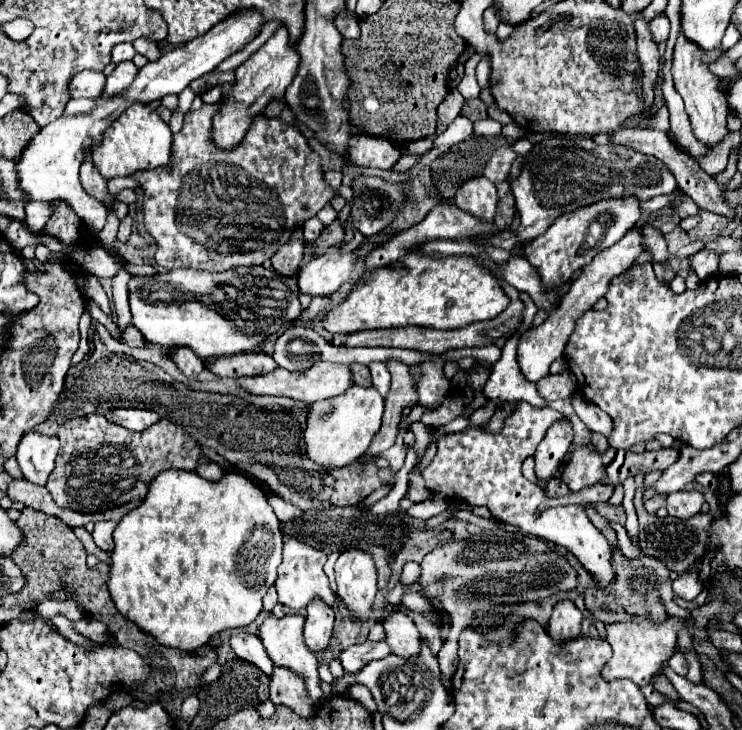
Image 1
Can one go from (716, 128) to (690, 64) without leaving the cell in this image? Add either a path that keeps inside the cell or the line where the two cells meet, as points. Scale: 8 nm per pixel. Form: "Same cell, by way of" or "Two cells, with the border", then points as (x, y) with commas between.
Same cell, by way of (700, 99)

